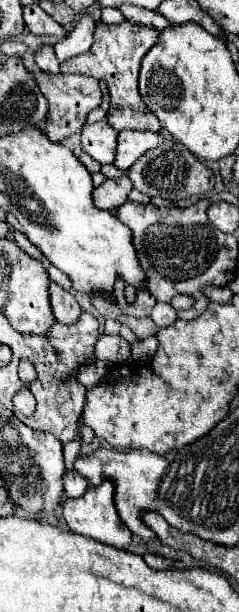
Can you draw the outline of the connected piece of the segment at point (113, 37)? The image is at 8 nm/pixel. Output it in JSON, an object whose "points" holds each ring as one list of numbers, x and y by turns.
{"points":[[123,20,121,24,97,24,95,30,95,42,91,46,89,52,79,54,75,58,69,58,67,62,61,64,61,72,65,74,83,74,83,76,91,76,97,80,105,80,107,82,107,90,111,96,111,108,107,112,107,122,117,130,153,130,159,132,161,124,155,118,155,114,151,114,151,110,145,108,141,94,137,90,137,78,139,78,139,66,143,60,143,54,147,54,147,50,151,50,151,46,155,46,155,42,159,40,161,30,153,28,153,26,139,26,139,24,131,24,127,20]]}

